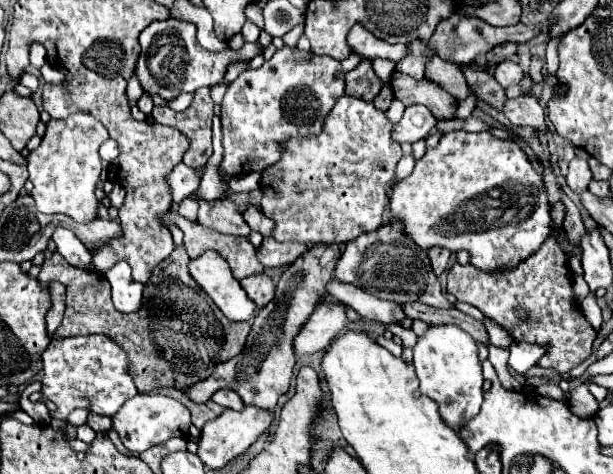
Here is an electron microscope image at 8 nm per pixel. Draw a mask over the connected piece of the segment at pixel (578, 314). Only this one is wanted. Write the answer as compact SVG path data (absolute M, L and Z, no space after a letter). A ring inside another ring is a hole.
M561 202L551 204L553 234L541 244L535 254L531 254L527 260L521 260L511 270L485 272L475 268L473 264L453 264L447 276L447 292L457 300L469 302L479 308L487 318L505 328L515 342L547 346L547 352L539 358L537 366L551 368L559 374L569 374L575 366L591 356L597 332L587 322L573 296L573 272L569 268L569 256L557 242L563 220L565 206ZM517 306L525 306L531 312L531 318L527 322L519 320L513 314L513 308Z

